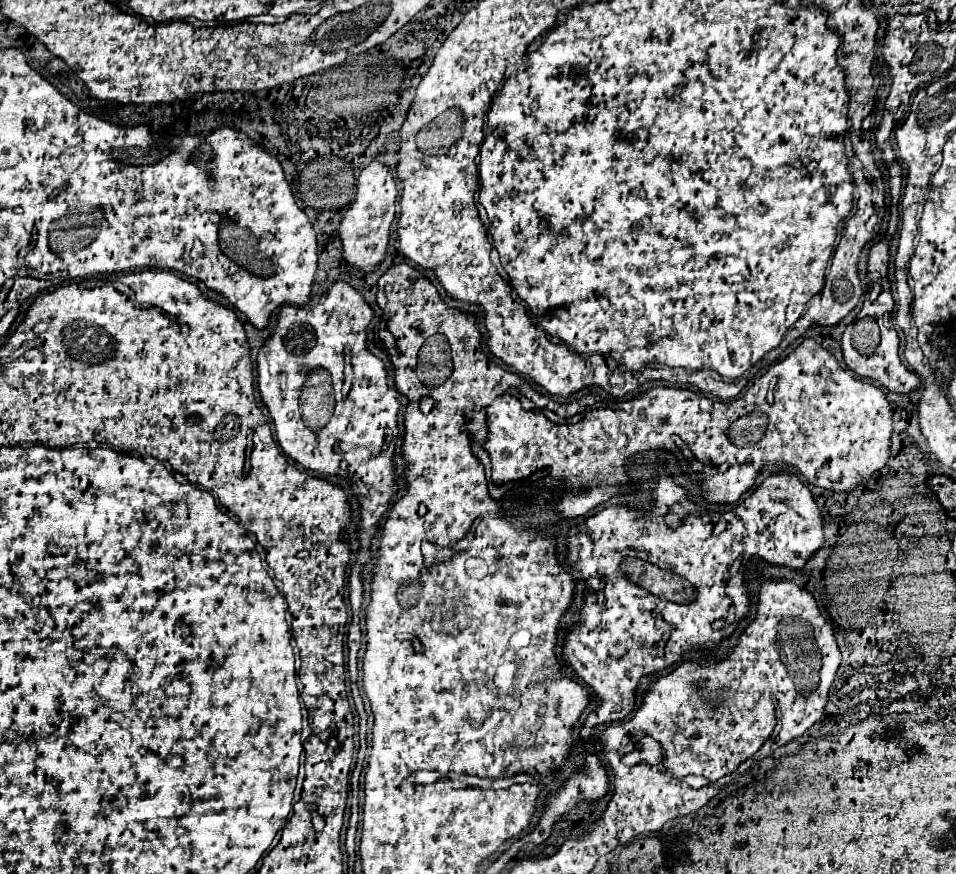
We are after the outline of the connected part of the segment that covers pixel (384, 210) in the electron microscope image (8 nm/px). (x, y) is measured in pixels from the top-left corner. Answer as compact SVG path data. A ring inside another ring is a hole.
M383 154L373 156L371 164L363 168L359 180L357 180L357 198L351 204L351 208L345 212L339 228L339 236L343 242L343 258L357 268L371 270L375 264L379 264L385 256L387 242L389 242L389 226L395 216L395 198L397 188L395 180L389 172L389 166L381 162Z

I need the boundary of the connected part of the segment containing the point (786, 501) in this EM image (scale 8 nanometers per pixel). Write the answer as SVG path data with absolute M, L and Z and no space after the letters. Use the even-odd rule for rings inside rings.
M665 468L657 470L657 476L651 478L651 484L653 488L649 490L649 496L653 506L649 510L631 508L627 504L607 506L585 518L585 532L569 532L567 536L567 562L575 572L583 574L587 590L583 594L585 600L583 608L579 610L579 620L567 628L563 660L569 662L575 676L581 678L581 682L585 682L585 686L589 686L599 700L597 708L587 716L585 726L597 724L595 718L609 718L609 722L623 720L635 706L635 688L641 676L679 662L683 650L687 652L695 646L713 648L725 634L715 630L711 624L715 620L727 620L731 604L739 618L747 614L749 596L747 588L743 586L743 572L735 574L733 582L727 572L735 560L749 562L751 558L761 558L769 564L783 564L799 570L803 568L805 560L823 546L819 508L809 488L797 478L795 472L777 472L767 476L759 488L755 488L755 492L743 500L743 504L737 504L729 512L721 512L717 536L715 522L703 522L701 512L693 512L703 508L689 498L687 490L679 486L671 474L665 474ZM679 508L685 510L685 516L681 518ZM663 584L673 586L665 588ZM687 584L693 588L691 600L687 598ZM663 594L677 594L677 602Z

